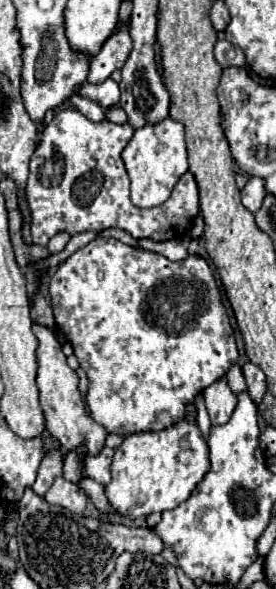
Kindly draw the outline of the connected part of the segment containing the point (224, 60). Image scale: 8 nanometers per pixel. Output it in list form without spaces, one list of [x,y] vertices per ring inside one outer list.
[[[227,39],[217,41],[215,45],[215,59],[221,67],[245,67],[245,55],[239,47],[229,43]]]

